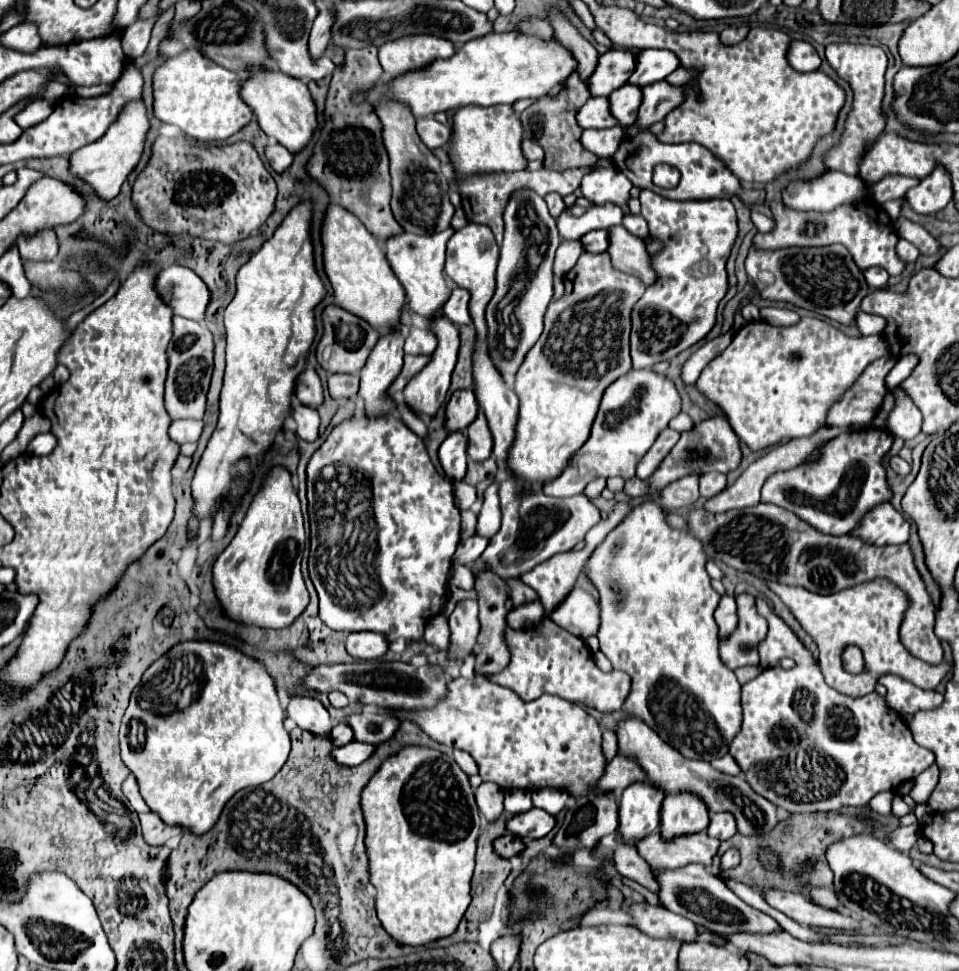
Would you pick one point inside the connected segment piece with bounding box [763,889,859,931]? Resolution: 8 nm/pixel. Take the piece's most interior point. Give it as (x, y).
(794, 905)

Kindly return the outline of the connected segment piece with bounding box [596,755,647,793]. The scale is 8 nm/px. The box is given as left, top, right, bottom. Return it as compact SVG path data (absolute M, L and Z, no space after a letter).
M617 755L607 765L607 771L596 785L603 790L617 790L621 793L627 787L627 783L645 779L647 777L645 771L641 771L641 767L633 767L633 763L627 763L627 759L621 759L621 755Z

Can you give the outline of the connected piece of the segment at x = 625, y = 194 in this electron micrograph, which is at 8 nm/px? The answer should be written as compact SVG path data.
M595 169L581 183L583 195L593 203L617 203L621 207L621 199L625 199L625 213L631 187L631 181L617 169Z

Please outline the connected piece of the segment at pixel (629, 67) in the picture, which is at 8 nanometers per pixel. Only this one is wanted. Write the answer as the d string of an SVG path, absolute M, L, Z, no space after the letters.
M611 49L599 57L597 71L589 79L589 91L593 97L611 95L615 89L625 85L635 71L637 55L625 49Z

